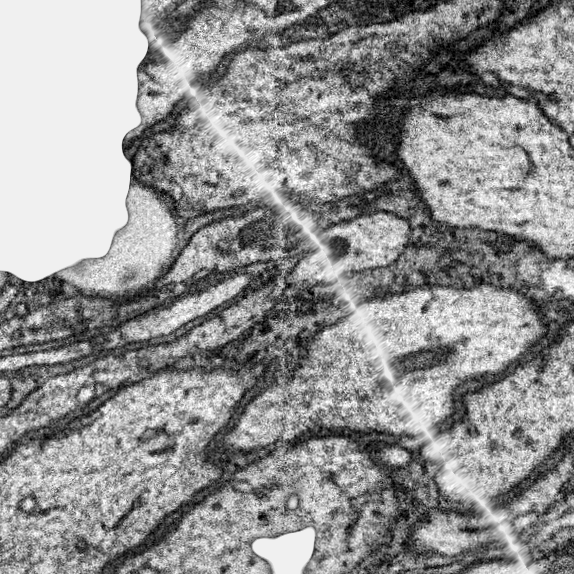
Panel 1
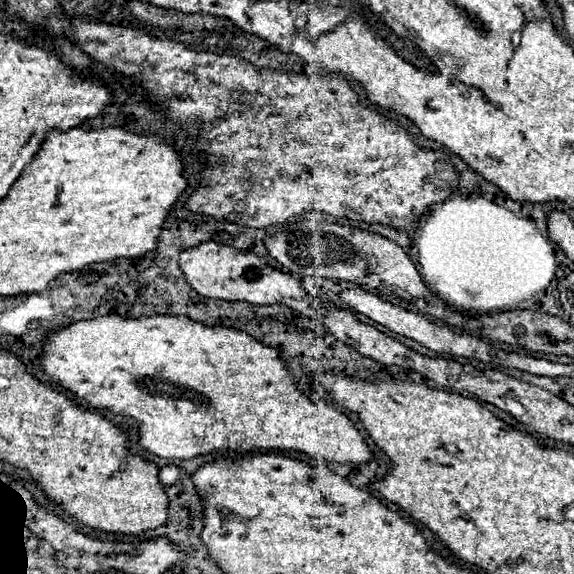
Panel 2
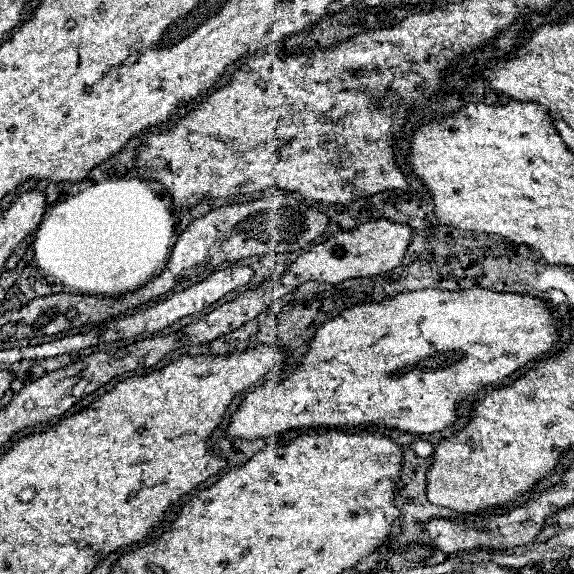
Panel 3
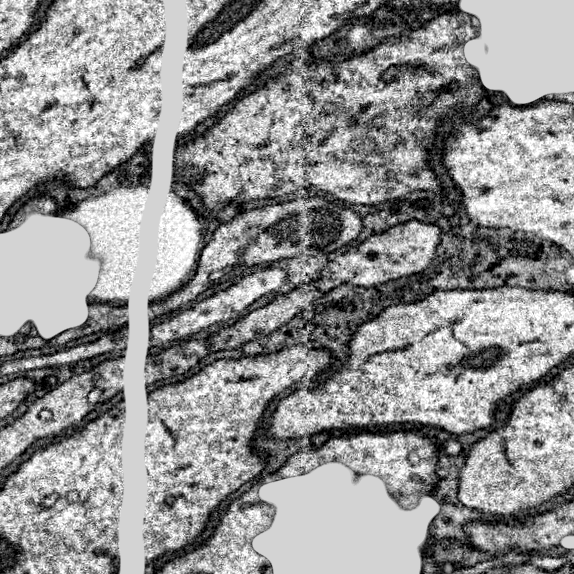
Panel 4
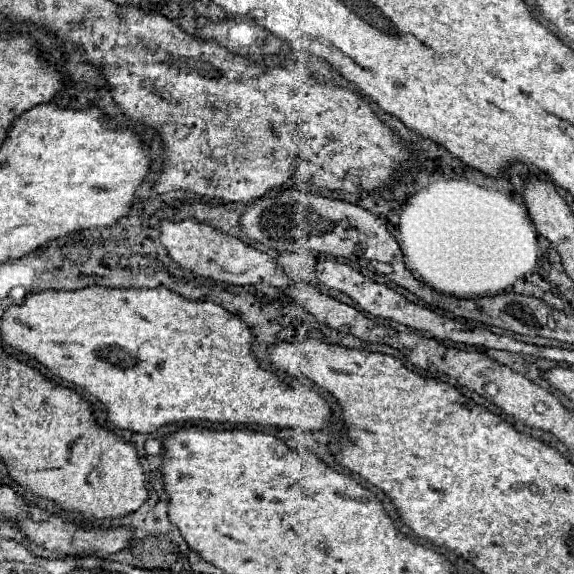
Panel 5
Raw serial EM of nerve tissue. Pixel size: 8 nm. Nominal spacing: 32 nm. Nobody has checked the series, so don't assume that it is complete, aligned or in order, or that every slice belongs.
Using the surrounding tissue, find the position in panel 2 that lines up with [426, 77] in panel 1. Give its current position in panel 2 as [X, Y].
[159, 108]

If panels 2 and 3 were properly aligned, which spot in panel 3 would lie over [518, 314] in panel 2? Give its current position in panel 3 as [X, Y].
[71, 296]

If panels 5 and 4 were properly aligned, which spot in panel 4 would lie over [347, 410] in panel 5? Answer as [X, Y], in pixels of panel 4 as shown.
[259, 415]

